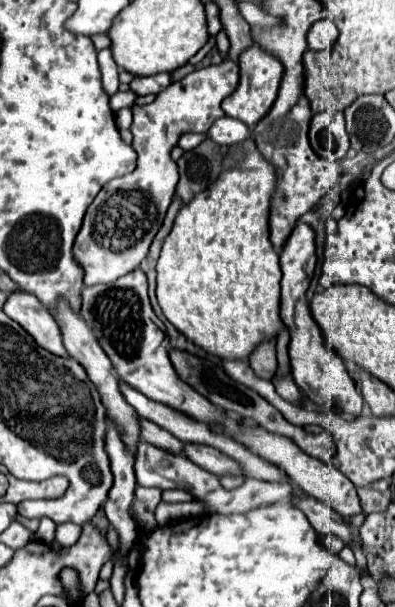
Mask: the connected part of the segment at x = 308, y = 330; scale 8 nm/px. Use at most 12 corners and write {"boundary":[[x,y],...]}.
{"boundary":[[297,222],[281,250],[281,320],[291,374],[325,408],[357,418],[363,396],[311,318],[315,232]]}

